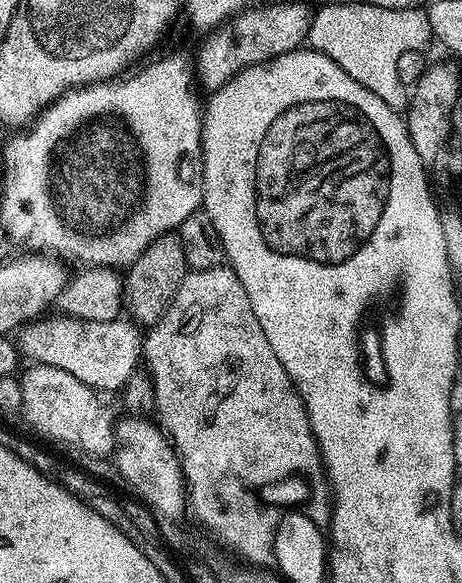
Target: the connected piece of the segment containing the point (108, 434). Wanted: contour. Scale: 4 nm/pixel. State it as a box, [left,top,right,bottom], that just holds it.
[20,364,115,457]

